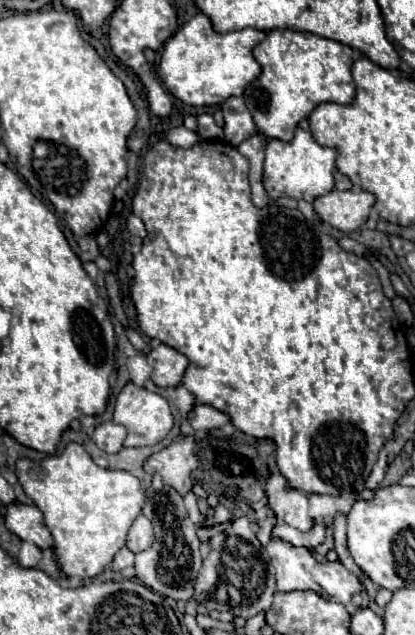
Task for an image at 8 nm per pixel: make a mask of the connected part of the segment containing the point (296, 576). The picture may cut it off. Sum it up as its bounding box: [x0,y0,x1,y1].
[266,538,364,604]

